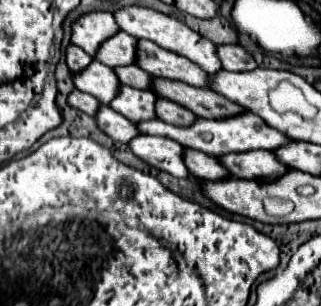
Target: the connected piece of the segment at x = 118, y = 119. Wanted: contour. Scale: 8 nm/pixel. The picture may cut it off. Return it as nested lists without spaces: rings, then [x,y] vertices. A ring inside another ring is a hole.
[[[100,106],[100,114],[96,114],[96,122],[100,126],[100,130],[104,130],[112,140],[128,144],[132,138],[136,138],[138,126],[134,122],[130,122],[128,118],[124,118],[122,114],[114,112],[110,106]]]

